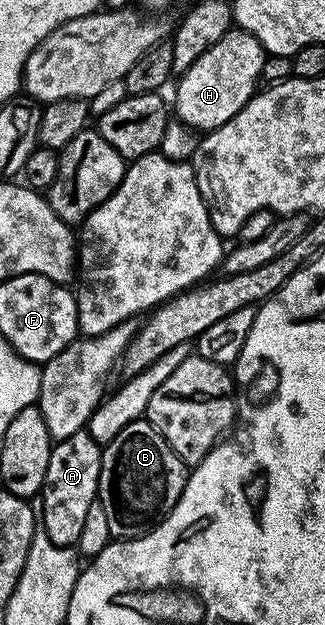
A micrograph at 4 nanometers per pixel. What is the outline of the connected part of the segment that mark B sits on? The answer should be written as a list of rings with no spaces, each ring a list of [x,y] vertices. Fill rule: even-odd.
[[[146,419],[124,426],[124,430],[120,430],[120,434],[116,434],[116,438],[112,438],[112,442],[103,447],[98,483],[97,501],[103,504],[108,516],[111,537],[132,540],[135,536],[143,536],[145,532],[152,531],[176,506],[186,485],[187,475],[188,465],[176,454],[176,450],[172,450],[172,446],[168,446],[168,442],[164,442],[162,435]]]

